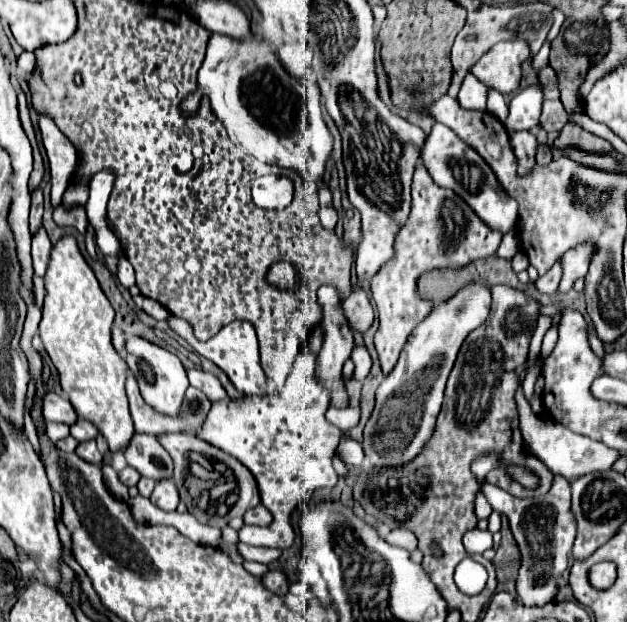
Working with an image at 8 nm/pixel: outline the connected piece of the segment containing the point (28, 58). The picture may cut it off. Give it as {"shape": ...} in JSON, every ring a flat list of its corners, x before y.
{"shape":[[23,53,19,59,17,59,17,65,19,65,19,69,25,73,25,75,31,75,33,71,35,71,35,67,37,67,37,59,35,59,35,55,33,53]]}

